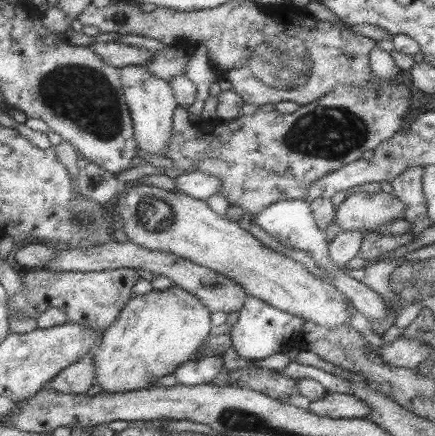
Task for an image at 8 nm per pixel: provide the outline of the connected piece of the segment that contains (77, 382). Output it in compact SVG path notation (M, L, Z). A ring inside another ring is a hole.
M90 353L81 357L75 364L70 364L53 380L49 381L47 389L61 393L74 393L73 395L84 394L91 386L96 378L96 369L93 365L93 357Z

